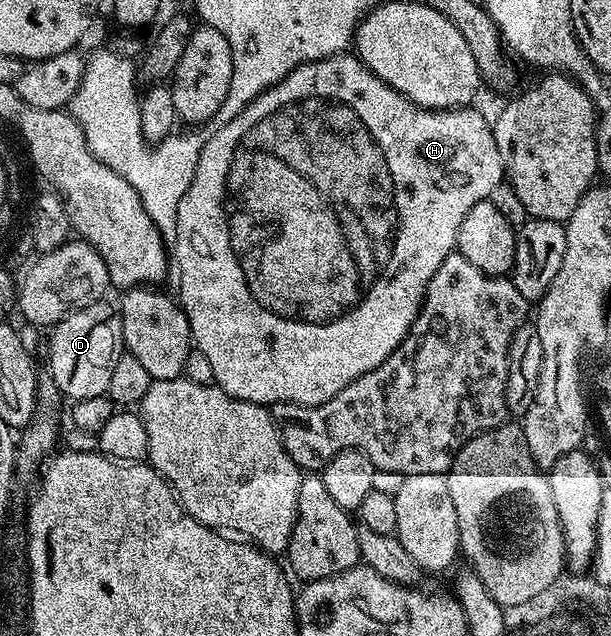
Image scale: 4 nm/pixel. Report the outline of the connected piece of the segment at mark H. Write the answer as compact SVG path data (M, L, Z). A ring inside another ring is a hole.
M342 54L339 56L328 56L315 62L300 64L291 74L287 74L275 86L271 86L263 94L259 94L251 103L242 110L231 122L220 125L217 133L206 139L203 150L199 154L199 166L195 166L195 178L191 178L191 186L187 186L187 194L179 202L177 211L177 235L175 245L177 244L177 256L175 252L175 268L181 271L181 296L179 303L185 310L185 317L189 323L189 334L196 351L207 354L207 359L211 362L211 374L213 375L213 384L223 389L228 396L236 400L246 400L252 404L262 406L272 406L275 404L322 404L339 390L343 390L351 382L355 382L363 374L375 370L385 361L393 351L405 340L405 336L411 330L417 315L421 313L421 303L425 301L425 291L435 278L435 270L443 266L443 262L448 256L454 255L457 247L457 235L459 226L463 218L467 218L467 210L475 206L481 200L488 200L491 190L499 186L505 180L505 167L503 158L499 154L499 146L495 146L495 134L493 125L481 112L476 112L476 107L466 106L463 108L447 108L444 110L430 110L421 108L413 104L403 94L399 94L390 84L383 82L373 73L365 63L357 57L356 54Z

